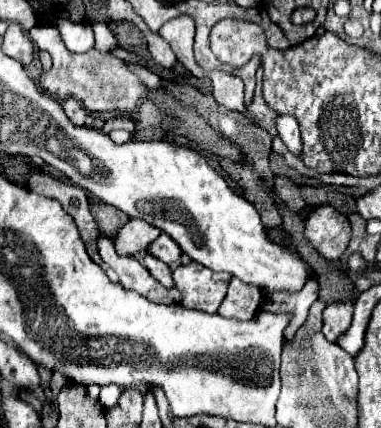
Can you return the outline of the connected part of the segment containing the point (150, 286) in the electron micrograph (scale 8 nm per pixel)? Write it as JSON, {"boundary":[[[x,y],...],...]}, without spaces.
{"boundary":[[[98,237],[98,253],[102,261],[108,263],[120,275],[120,285],[124,289],[136,291],[154,303],[178,303],[178,289],[162,289],[162,285],[158,285],[158,281],[154,281],[146,267],[142,267],[134,257],[118,255],[110,237]]]}

